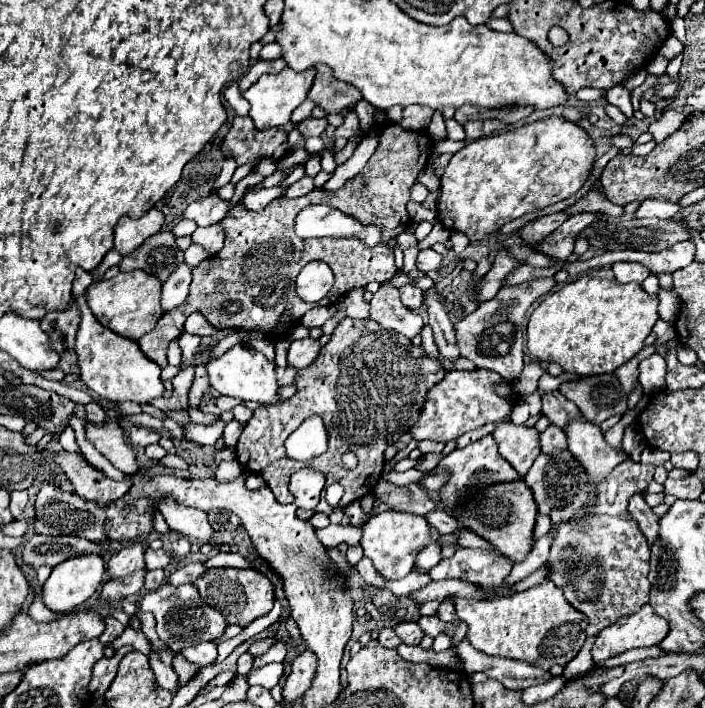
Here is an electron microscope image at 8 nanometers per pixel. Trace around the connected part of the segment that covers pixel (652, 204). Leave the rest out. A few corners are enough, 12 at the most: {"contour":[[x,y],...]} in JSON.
{"contour":[[647,199],[635,217],[669,219],[679,211],[679,205],[667,199]]}

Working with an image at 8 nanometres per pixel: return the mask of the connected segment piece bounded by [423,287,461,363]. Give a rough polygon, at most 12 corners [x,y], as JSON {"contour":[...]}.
{"contour":[[437,289],[425,291],[429,325],[445,361],[457,361],[455,329],[437,301]]}

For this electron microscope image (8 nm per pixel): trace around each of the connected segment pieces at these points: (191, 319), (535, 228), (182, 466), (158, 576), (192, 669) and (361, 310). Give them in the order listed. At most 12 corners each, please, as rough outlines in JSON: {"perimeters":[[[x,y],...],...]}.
{"perimeters":[[[192,313],[184,331],[200,337],[209,335],[222,340],[234,329],[217,330],[201,313]],[[567,213],[541,217],[519,229],[529,245],[545,239],[567,219]],[[167,454],[160,462],[173,469],[187,470],[187,462]],[[153,569],[145,577],[145,589],[155,591],[165,581],[163,569]],[[181,653],[173,657],[177,687],[191,681],[199,667],[189,663]],[[353,289],[335,303],[347,317],[367,319],[369,303],[365,289]]]}

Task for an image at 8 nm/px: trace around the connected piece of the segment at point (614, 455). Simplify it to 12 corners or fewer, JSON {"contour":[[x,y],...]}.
{"contour":[[585,417],[563,427],[569,451],[595,487],[617,463],[623,449],[605,443],[599,425]]}

